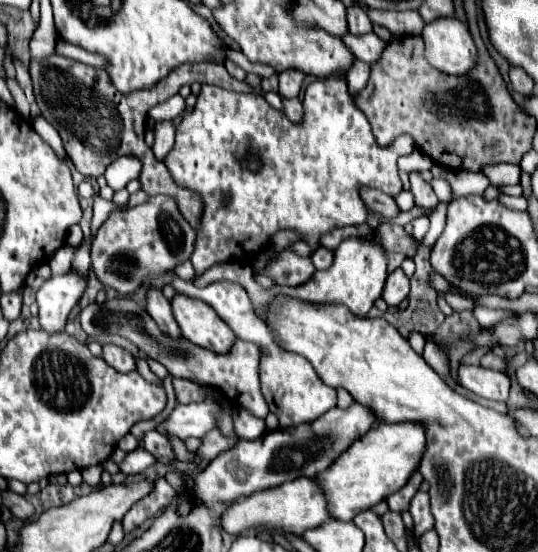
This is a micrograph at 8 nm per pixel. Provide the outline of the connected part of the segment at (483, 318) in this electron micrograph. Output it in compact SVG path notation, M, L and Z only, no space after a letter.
M474 308L474 316L476 320L482 324L482 328L490 328L498 322L506 322L512 316L518 316L516 312L510 310L490 310L490 308Z

